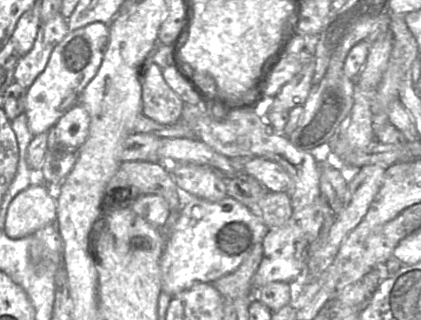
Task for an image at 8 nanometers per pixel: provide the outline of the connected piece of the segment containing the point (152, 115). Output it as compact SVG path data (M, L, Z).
M156 48L142 67L142 113L159 124L171 125L181 120L184 102L166 83L163 69L153 62Z

